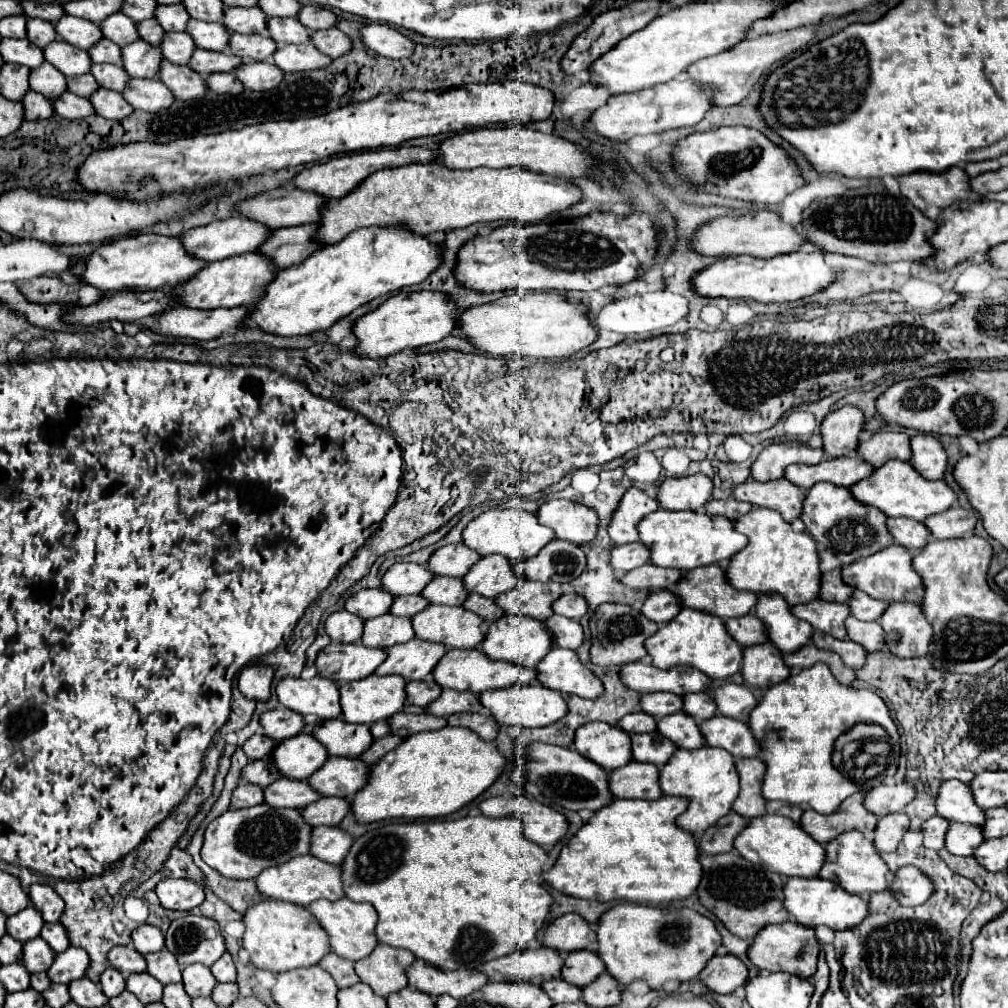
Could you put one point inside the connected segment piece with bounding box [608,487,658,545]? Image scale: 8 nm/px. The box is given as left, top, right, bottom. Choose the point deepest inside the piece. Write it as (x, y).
(635, 504)

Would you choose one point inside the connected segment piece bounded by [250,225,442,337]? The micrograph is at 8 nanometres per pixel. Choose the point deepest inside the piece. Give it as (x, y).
(312, 296)

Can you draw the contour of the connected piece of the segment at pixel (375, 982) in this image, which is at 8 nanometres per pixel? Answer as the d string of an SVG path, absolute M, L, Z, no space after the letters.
M378 945L368 957L354 963L354 969L362 983L370 985L380 997L406 987L406 965L414 961L406 949L390 949L390 945Z

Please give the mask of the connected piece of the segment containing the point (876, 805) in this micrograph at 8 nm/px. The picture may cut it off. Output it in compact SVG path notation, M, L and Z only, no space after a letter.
M906 783L898 785L880 785L870 789L864 795L864 807L874 813L876 817L884 817L888 813L902 811L908 801L914 799L914 787Z

